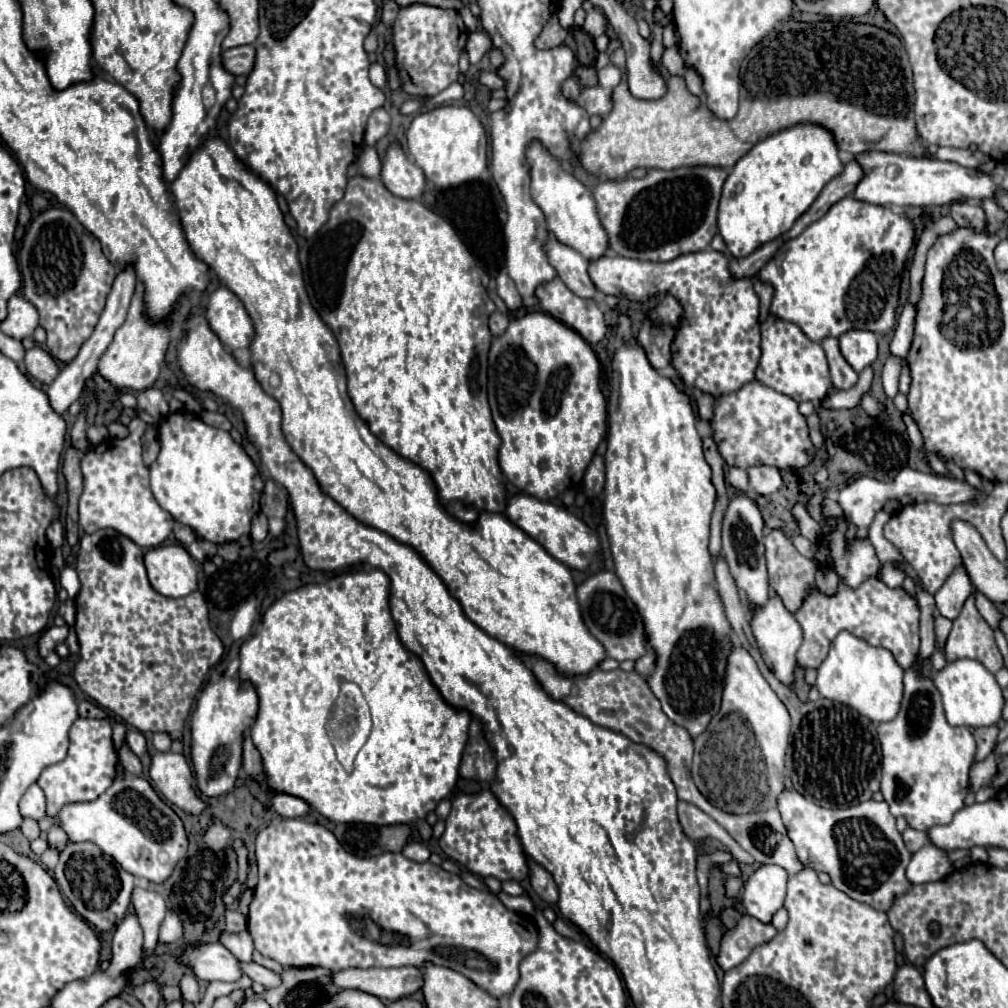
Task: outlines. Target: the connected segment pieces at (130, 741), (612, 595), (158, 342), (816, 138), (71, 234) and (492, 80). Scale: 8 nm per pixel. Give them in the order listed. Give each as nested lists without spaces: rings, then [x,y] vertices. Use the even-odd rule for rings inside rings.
[[[128,729],[128,733],[126,733],[126,745],[128,745],[128,749],[130,749],[136,757],[140,757],[140,755],[146,751],[146,739],[144,739],[144,735],[142,735],[140,731],[136,731],[136,729]]]
[[[614,571],[594,573],[578,587],[576,595],[578,595],[582,615],[584,615],[588,629],[592,631],[592,635],[596,639],[600,639],[600,643],[606,647],[610,657],[614,657],[616,661],[626,661],[626,659],[636,661],[642,655],[646,655],[648,637],[646,637],[646,629],[644,629],[644,619],[638,613],[634,601],[626,595],[626,591],[620,585]]]
[[[136,285],[136,293],[132,297],[132,305],[128,309],[128,317],[124,325],[116,331],[112,345],[104,353],[104,359],[100,359],[98,373],[102,379],[106,379],[116,389],[130,389],[130,391],[144,391],[152,387],[152,383],[158,379],[160,367],[164,363],[164,355],[170,343],[170,327],[168,323],[148,325],[142,315],[142,287]]]
[[[798,123],[758,141],[730,171],[718,211],[718,229],[732,257],[746,257],[754,249],[790,231],[794,221],[810,209],[824,185],[844,169],[832,131],[816,123]]]
[[[66,207],[46,209],[30,223],[18,261],[24,277],[22,293],[40,313],[40,325],[48,333],[48,349],[64,363],[72,361],[104,311],[116,267],[104,257],[98,239]]]
[[[484,71],[484,73],[480,73],[478,79],[482,85],[486,85],[490,89],[504,89],[506,87],[506,81],[496,71]]]

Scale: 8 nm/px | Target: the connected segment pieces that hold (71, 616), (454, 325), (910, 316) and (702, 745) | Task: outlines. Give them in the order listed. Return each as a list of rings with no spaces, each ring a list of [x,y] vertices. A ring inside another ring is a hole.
[[[68,599],[59,604],[57,613],[60,614],[68,626],[74,626],[76,621],[76,606],[74,600]]]
[[[356,175],[348,181],[346,195],[340,203],[336,203],[330,211],[330,219],[326,225],[308,241],[308,259],[304,269],[306,279],[306,291],[312,301],[312,307],[322,317],[322,321],[332,329],[334,337],[340,345],[342,363],[348,377],[348,395],[356,407],[356,413],[368,423],[370,431],[390,449],[394,449],[400,457],[420,465],[424,471],[430,473],[430,477],[436,483],[440,503],[442,507],[452,513],[462,523],[474,525],[480,511],[506,511],[508,505],[508,493],[504,489],[502,471],[498,467],[498,449],[500,449],[500,435],[496,433],[490,405],[486,397],[486,365],[488,365],[488,347],[492,343],[492,333],[488,329],[488,313],[486,313],[486,299],[488,293],[480,283],[478,267],[472,257],[472,253],[466,249],[466,245],[456,235],[454,227],[432,211],[432,208],[424,207],[418,199],[396,199],[382,181],[376,179],[364,179]]]
[[[906,303],[900,317],[898,317],[894,337],[890,341],[890,353],[894,357],[906,359],[906,355],[910,351],[912,335],[914,335],[914,317],[916,317],[916,307],[912,303]]]
[[[734,645],[728,659],[726,659],[726,673],[724,673],[724,691],[722,691],[722,705],[718,709],[718,713],[712,717],[710,725],[706,727],[706,731],[702,735],[698,735],[694,739],[694,763],[692,763],[692,779],[696,783],[696,787],[702,791],[704,797],[708,797],[708,801],[728,813],[748,813],[748,811],[766,811],[768,807],[776,807],[776,795],[784,789],[784,753],[788,747],[788,735],[790,735],[790,715],[788,709],[784,707],[784,703],[776,697],[776,693],[772,691],[772,687],[768,685],[768,681],[764,679],[764,675],[760,673],[756,661],[750,657],[750,653],[742,647],[742,645]]]

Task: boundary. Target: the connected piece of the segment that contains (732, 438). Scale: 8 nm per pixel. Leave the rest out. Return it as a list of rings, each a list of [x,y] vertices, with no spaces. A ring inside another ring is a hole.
[[[756,381],[746,383],[730,395],[722,395],[716,401],[710,427],[720,455],[730,467],[748,469],[756,463],[768,463],[786,469],[804,467],[808,465],[808,459],[812,459],[814,447],[808,437],[806,419],[798,413],[798,403]]]

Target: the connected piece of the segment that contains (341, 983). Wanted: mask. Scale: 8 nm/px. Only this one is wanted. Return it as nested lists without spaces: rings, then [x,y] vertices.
[[[418,967],[346,969],[334,973],[334,983],[342,989],[358,989],[380,999],[396,1001],[420,991],[424,975]]]

